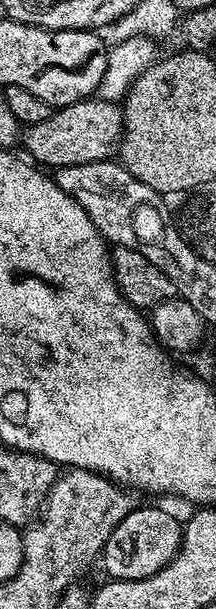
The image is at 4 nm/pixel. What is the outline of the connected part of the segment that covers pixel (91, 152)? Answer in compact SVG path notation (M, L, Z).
M88 98L54 109L51 116L45 118L45 122L26 125L21 144L27 147L26 155L36 165L47 170L58 170L98 160L110 160L116 155L122 139L122 107L114 100Z

